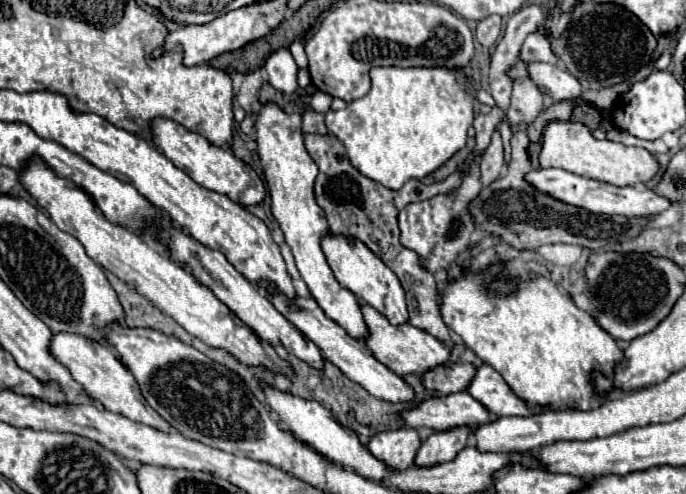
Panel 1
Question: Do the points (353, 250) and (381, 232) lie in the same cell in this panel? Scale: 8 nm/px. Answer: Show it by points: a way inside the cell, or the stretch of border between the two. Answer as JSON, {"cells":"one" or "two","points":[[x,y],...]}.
{"cells":"two","points":[[331,233],[334,236],[348,236],[349,239],[360,240],[361,243],[368,246],[373,255],[378,256],[394,272]]}

